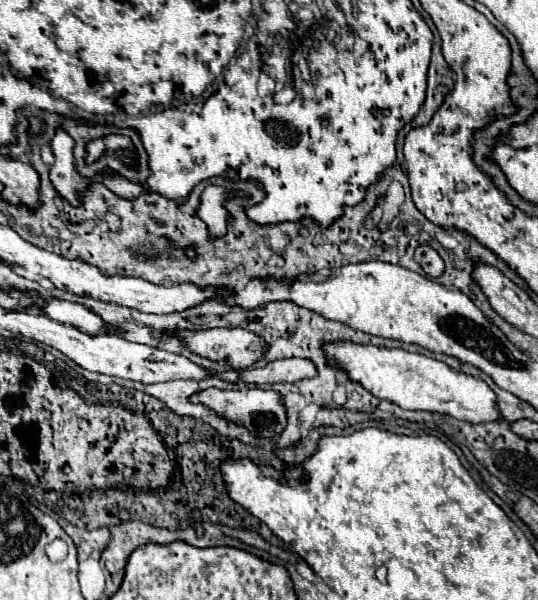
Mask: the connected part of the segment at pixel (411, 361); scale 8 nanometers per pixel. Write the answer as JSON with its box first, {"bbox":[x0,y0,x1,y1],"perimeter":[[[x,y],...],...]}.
{"bbox":[325,343,499,423],"perimeter":[[[355,343],[327,345],[325,353],[329,361],[343,367],[351,375],[351,379],[359,381],[375,397],[387,399],[399,405],[401,409],[445,413],[469,423],[487,423],[499,419],[499,411],[495,407],[495,393],[481,379],[455,371],[437,359],[419,353],[409,353],[405,349],[387,349]]]}

